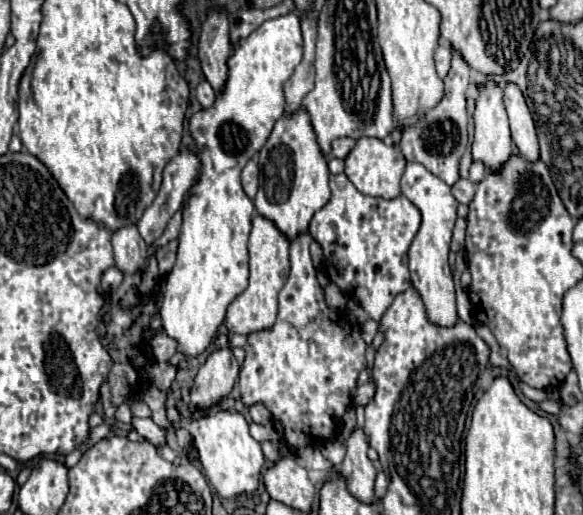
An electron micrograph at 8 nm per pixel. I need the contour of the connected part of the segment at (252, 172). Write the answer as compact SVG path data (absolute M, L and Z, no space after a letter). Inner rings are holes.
M250 159L246 163L246 167L242 169L242 187L244 187L246 195L250 199L254 199L254 195L258 191L258 163L254 159Z

